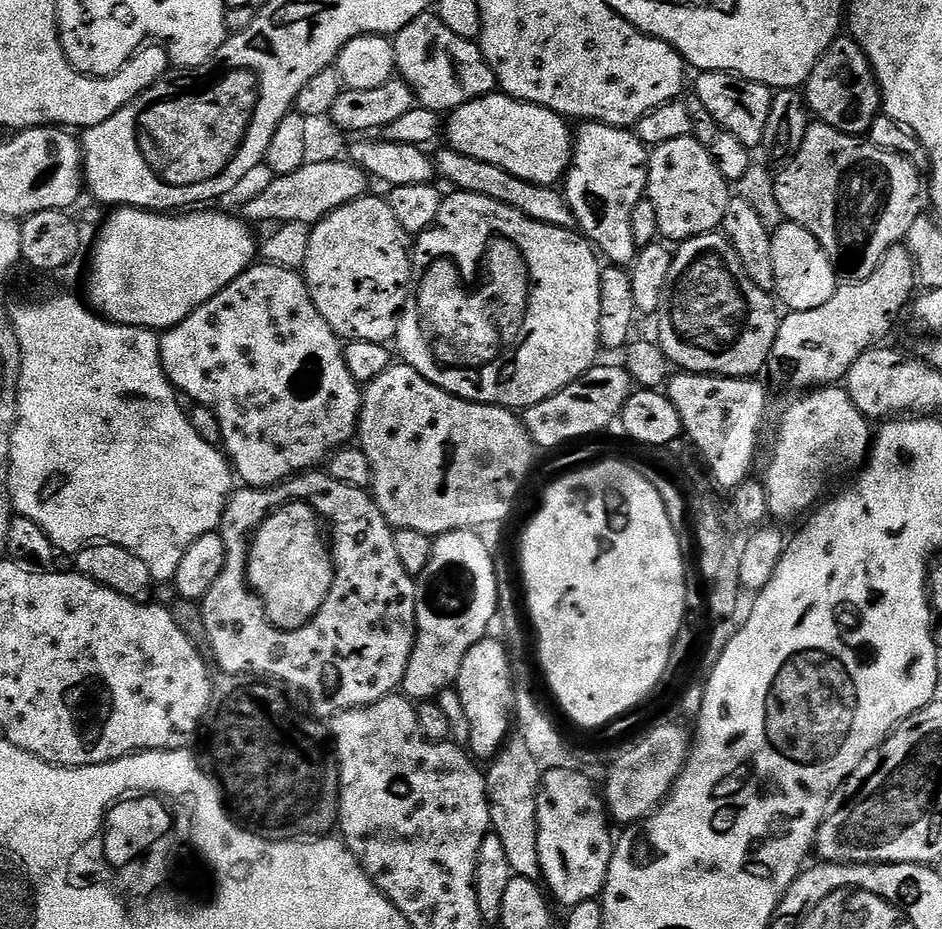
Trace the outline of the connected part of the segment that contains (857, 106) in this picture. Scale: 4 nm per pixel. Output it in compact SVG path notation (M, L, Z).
M837 38L824 51L808 79L806 104L819 123L834 126L851 136L863 137L868 133L874 118L881 115L882 97L880 85L872 73L872 64L855 40Z

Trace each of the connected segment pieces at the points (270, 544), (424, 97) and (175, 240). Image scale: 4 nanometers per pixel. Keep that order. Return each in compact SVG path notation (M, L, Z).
M293 502L277 508L264 519L252 537L248 549L248 583L253 592L259 596L268 615L268 621L275 628L289 632L306 626L316 617L322 602L330 594L334 582L336 567L332 565L332 550L329 537L326 535L326 525L309 504Z
M435 14L419 16L394 38L396 71L412 88L419 107L441 114L451 113L466 102L493 95L498 85L492 67L480 53L479 43L462 38Z
M147 208L115 209L111 213L113 216L101 226L100 237L92 248L87 303L114 324L167 330L194 314L198 306L210 302L210 298L217 296L222 289L230 286L230 282L234 282L234 278L252 267L258 256L258 240L252 237L253 229L243 219L235 220L224 212L204 211L208 210L165 214Z

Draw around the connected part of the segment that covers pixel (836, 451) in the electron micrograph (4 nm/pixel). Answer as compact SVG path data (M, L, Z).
M821 386L801 396L804 397L794 401L780 420L776 449L768 473L762 476L768 489L769 513L780 520L803 517L821 503L828 480L840 475L851 477L863 468L874 439L873 425L854 406L847 387Z

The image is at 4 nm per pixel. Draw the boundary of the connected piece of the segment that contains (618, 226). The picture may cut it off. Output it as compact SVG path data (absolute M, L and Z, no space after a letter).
M595 122L581 123L579 128L574 136L572 166L563 181L562 195L576 216L579 231L595 245L599 255L605 261L608 259L607 263L612 266L631 265L638 249L634 242L634 226L630 226L630 218L634 218L634 206L638 206L638 202L645 199L648 190L649 145L643 144L635 131L626 128Z

